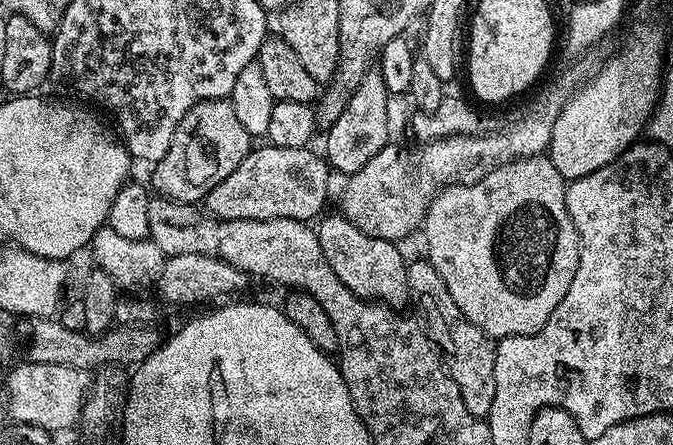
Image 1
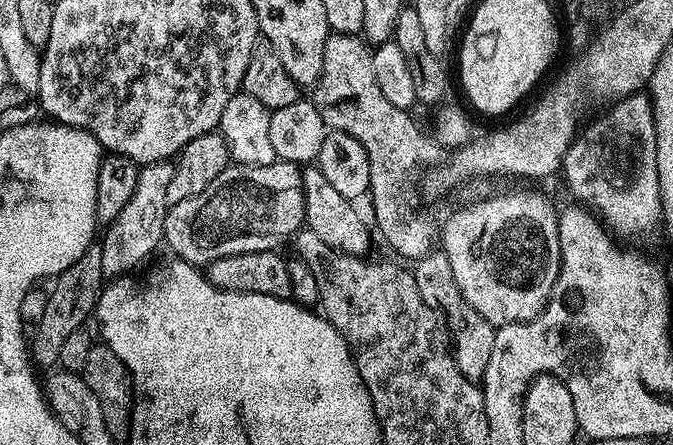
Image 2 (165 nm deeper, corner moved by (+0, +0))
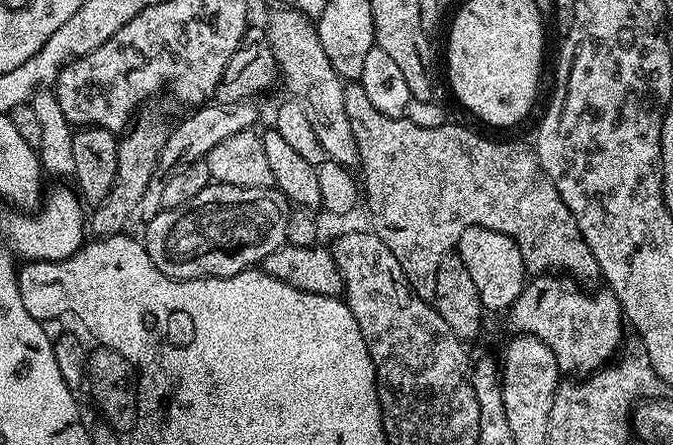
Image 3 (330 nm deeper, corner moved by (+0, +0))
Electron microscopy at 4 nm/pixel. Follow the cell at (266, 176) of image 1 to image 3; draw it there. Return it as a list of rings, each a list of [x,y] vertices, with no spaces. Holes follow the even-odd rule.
[[[213,182],[204,187],[202,194],[194,194],[190,202],[177,208],[165,208],[147,221],[142,243],[150,254],[150,262],[175,280],[205,280],[207,276],[236,278],[242,272],[263,265],[266,254],[274,254],[274,250],[284,245],[289,215],[288,199],[275,187],[243,188]]]

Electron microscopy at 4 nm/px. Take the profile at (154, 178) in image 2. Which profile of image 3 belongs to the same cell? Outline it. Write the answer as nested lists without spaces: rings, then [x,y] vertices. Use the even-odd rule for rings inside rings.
[[[250,100],[234,102],[233,104],[218,104],[209,102],[197,107],[180,125],[173,127],[168,134],[166,146],[162,146],[162,154],[156,163],[154,174],[150,178],[150,186],[146,186],[146,194],[142,194],[142,202],[138,209],[139,219],[147,222],[153,220],[162,210],[162,190],[166,190],[166,182],[178,170],[190,166],[195,160],[202,160],[207,157],[218,142],[226,142],[226,138],[232,137],[239,132],[249,131],[256,120],[257,105]]]

